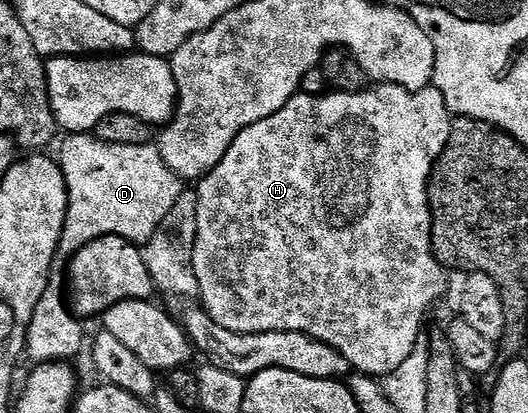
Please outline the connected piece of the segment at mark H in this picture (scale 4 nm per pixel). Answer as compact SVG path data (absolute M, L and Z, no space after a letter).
M376 83L367 89L360 90L359 93L325 91L319 95L313 95L301 91L290 99L290 103L286 103L286 107L282 107L282 111L278 111L274 115L270 115L266 119L262 119L258 123L243 129L226 151L226 155L222 155L218 167L214 167L207 175L200 178L194 189L198 197L198 233L194 241L192 266L200 288L199 304L214 319L214 323L218 323L218 327L226 327L226 331L234 331L235 333L305 333L330 347L334 347L334 351L338 351L344 356L349 366L357 373L383 379L390 371L398 371L399 365L410 356L410 351L414 351L417 339L422 336L423 329L420 328L424 325L424 312L436 300L440 301L445 296L445 289L448 283L446 270L438 263L435 255L432 254L432 213L428 210L428 177L432 174L432 164L440 158L446 143L450 139L453 116L454 114L448 110L448 104L440 89L429 87L410 90L404 86Z

